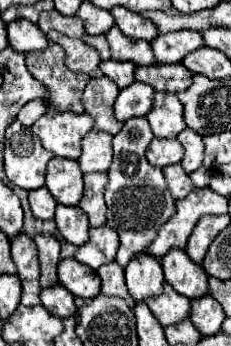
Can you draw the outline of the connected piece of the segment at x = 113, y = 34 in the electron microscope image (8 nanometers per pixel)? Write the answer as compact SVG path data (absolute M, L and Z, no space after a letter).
M117 27L109 29L105 35L111 45L111 59L115 61L131 61L135 65L153 65L155 55L147 41L135 41L125 37Z

